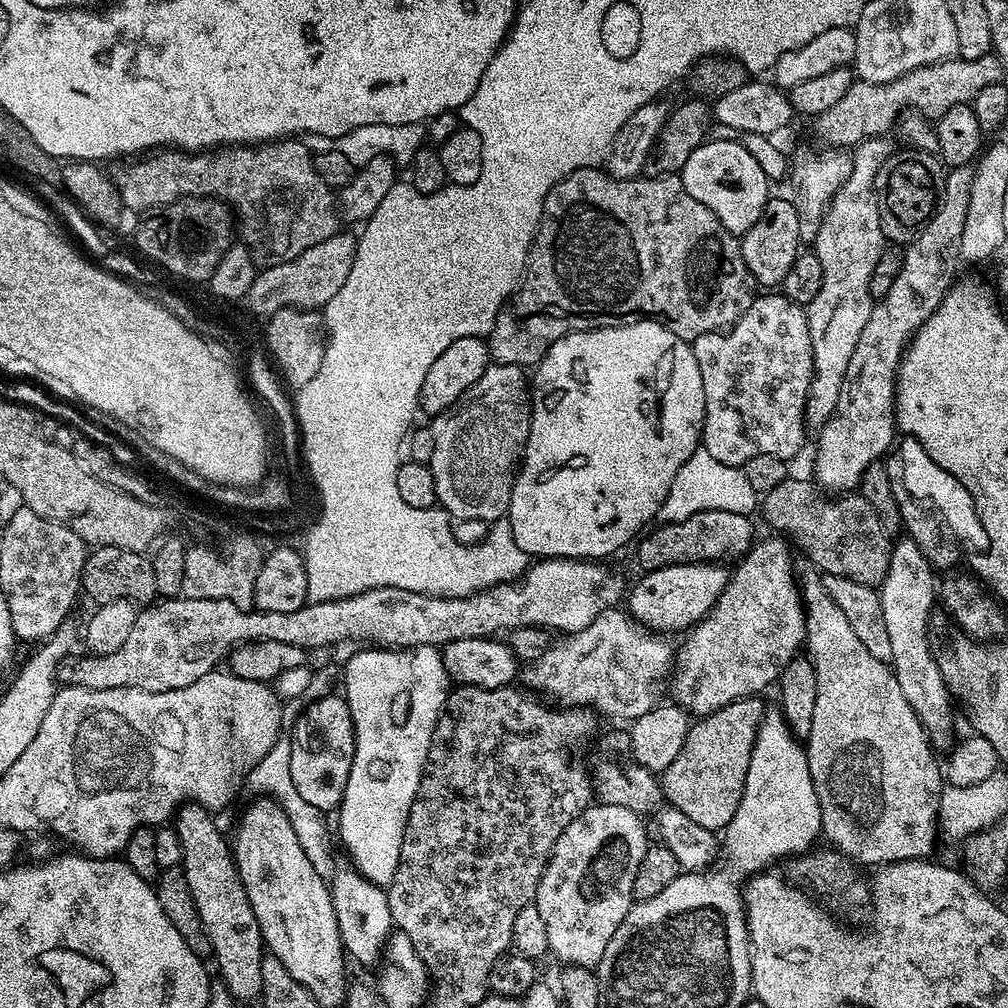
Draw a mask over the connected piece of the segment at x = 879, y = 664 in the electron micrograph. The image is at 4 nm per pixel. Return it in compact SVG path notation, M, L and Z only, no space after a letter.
M812 572L802 576L807 617L806 652L817 672L817 697L806 751L810 778L818 794L820 827L823 835L828 835L847 859L849 856L871 866L892 864L892 680L895 674L885 661L874 658L874 654L862 646L850 622L846 622L846 614L842 614L834 598L826 594L823 579Z

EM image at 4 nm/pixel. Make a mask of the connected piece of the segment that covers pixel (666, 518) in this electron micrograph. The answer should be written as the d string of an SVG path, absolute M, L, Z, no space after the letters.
M698 447L686 462L682 462L682 470L674 474L674 482L670 482L670 494L666 494L666 502L662 502L659 519L666 524L682 522L699 512L706 510L730 510L730 514L748 516L758 508L758 494L754 486L746 478L743 467L735 468L726 462L718 462L718 458L710 455L710 450Z

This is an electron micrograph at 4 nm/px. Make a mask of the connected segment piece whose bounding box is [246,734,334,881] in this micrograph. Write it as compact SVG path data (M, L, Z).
M281 734L272 749L248 773L246 784L247 787L252 787L256 794L263 794L280 805L280 809L290 818L294 826L294 834L298 834L298 842L302 842L302 846L307 848L314 870L318 870L323 880L331 881L334 863L332 864L332 848L328 845L328 824L324 821L327 819L325 813L318 810L318 806L310 806L310 802L303 800L302 794L298 794L298 789L294 787L294 778L290 778L291 749L291 739Z

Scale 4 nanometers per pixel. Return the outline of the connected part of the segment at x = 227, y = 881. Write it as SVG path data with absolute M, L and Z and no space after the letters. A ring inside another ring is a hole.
M181 804L174 816L174 827L182 842L182 867L190 886L204 933L212 943L211 955L220 967L219 979L224 982L236 1002L247 996L259 997L262 986L262 962L266 955L264 936L260 933L258 918L250 906L240 872L236 868L233 849L224 841L211 811L200 804Z

